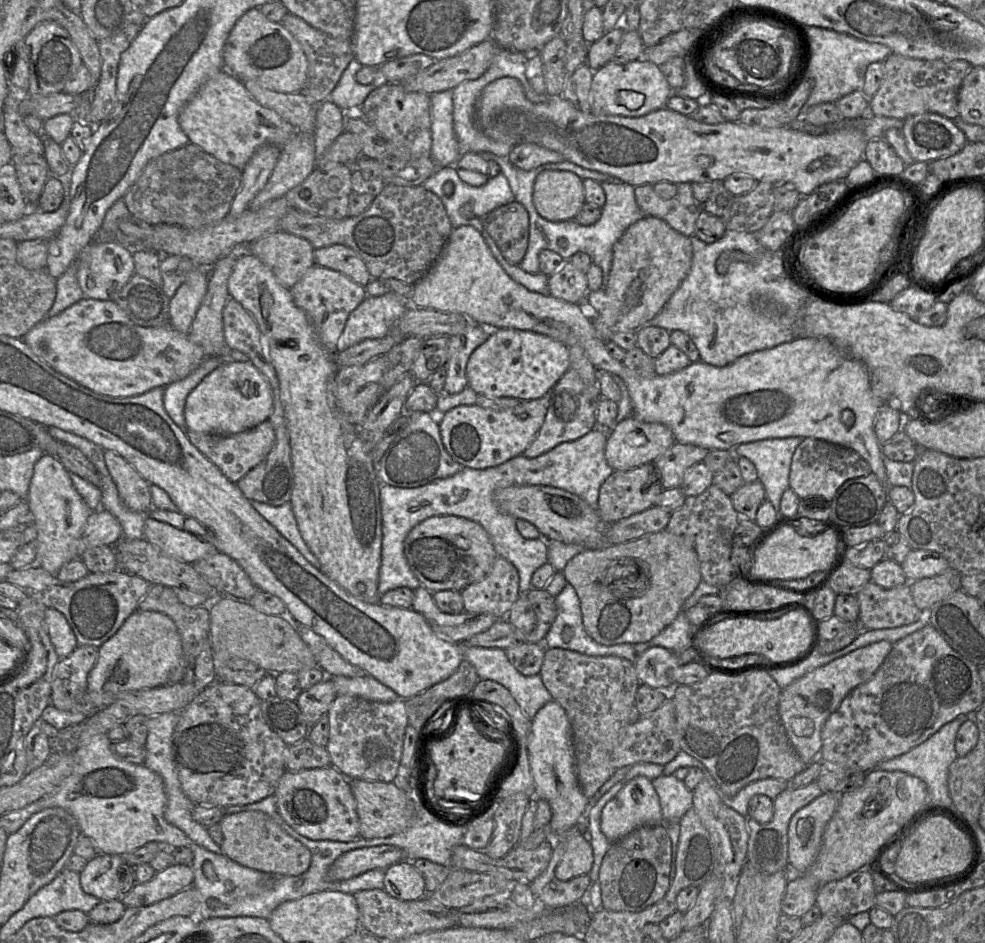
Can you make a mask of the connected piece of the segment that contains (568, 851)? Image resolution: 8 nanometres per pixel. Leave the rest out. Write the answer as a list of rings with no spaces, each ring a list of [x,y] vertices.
[[[572,827],[555,839],[565,840],[565,852],[556,867],[556,877],[567,881],[573,877],[588,874],[593,865],[593,850],[577,827]]]

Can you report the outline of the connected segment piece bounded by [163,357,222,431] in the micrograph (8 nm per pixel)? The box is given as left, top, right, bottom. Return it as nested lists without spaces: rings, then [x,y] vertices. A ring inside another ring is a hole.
[[[207,357],[187,377],[164,388],[164,409],[172,421],[184,431],[186,431],[184,408],[188,395],[221,364],[218,357]]]

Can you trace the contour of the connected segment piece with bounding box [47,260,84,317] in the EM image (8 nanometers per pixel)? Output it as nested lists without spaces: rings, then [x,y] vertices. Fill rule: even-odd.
[[[75,260],[56,281],[55,301],[47,317],[58,315],[84,298],[77,279],[78,262]]]

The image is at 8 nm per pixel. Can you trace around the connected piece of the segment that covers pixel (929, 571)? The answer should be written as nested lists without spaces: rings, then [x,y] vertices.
[[[912,549],[900,565],[909,582],[934,577],[950,569],[941,554],[923,549]]]

